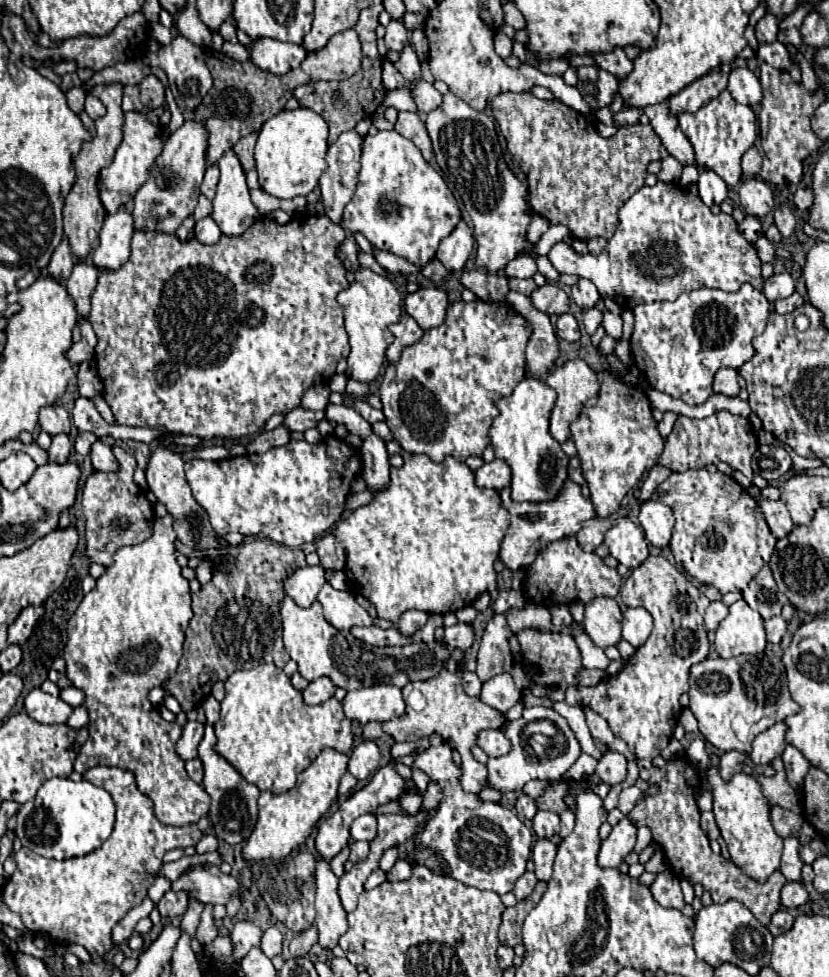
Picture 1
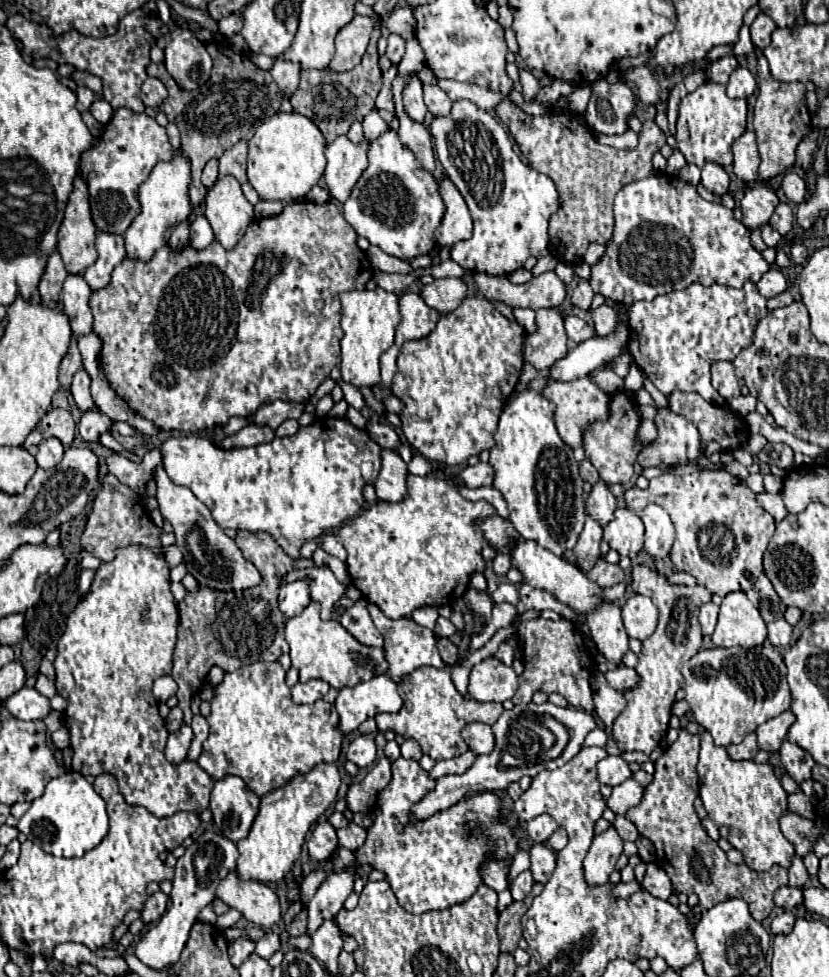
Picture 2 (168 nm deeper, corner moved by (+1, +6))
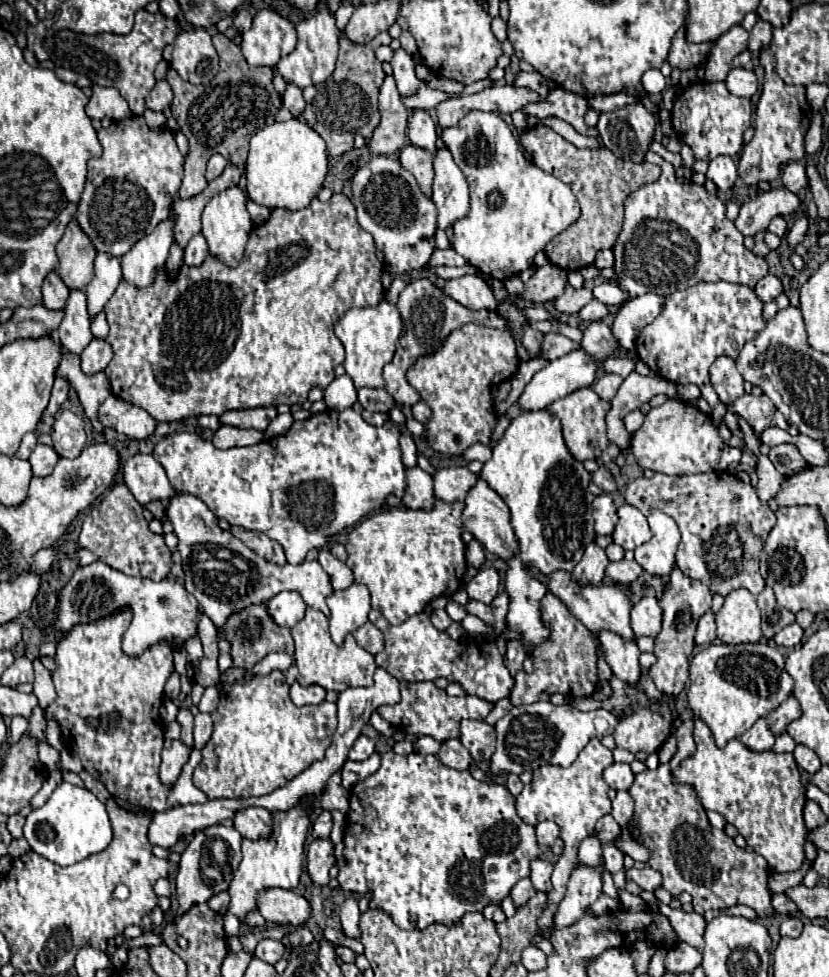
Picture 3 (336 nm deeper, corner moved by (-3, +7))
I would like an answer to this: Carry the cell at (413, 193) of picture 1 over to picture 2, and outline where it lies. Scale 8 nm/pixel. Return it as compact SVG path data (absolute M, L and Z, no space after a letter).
M388 130L386 134L382 134L378 140L374 140L370 144L368 160L370 160L368 168L356 182L350 198L344 202L342 210L344 210L346 222L356 230L358 236L368 238L370 244L382 248L386 254L396 256L400 260L412 260L416 256L430 254L432 248L436 246L434 230L444 216L444 202L438 194L436 178L418 164L418 160L414 158L414 154L408 148L404 148L400 144L398 134L394 130Z

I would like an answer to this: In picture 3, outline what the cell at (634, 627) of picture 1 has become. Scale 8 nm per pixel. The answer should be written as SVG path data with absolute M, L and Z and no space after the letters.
M642 597L630 613L632 629L636 637L648 635L656 637L660 633L660 621L662 621L662 609L656 603L656 597Z

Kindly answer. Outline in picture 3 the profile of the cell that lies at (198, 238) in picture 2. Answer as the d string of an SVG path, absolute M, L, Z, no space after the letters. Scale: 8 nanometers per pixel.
M198 233L188 241L188 245L184 249L184 263L186 265L200 265L206 259L206 255L208 255L208 243L206 243L204 235Z

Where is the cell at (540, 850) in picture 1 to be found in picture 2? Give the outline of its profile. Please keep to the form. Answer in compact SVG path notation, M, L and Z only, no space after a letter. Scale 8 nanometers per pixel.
M534 844L532 846L530 872L534 876L534 882L546 884L554 872L554 864L556 864L556 852L548 844Z

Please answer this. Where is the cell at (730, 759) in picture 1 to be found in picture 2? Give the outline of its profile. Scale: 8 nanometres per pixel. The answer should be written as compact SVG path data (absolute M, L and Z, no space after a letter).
M748 734L740 744L730 744L728 754L734 760L752 760L758 754L758 744L756 744L756 734Z

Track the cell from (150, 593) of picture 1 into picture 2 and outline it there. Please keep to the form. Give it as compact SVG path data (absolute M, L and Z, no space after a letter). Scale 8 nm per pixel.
M128 546L116 552L112 562L104 562L98 568L90 594L84 596L68 616L52 662L56 668L58 694L68 702L64 724L70 730L72 768L82 776L112 774L126 802L144 806L158 818L172 816L180 810L200 814L208 808L214 780L200 770L198 762L182 762L176 766L164 758L168 730L160 718L159 703L152 694L154 680L170 674L176 644L178 610L170 592L170 570L164 556L156 556L148 548Z

